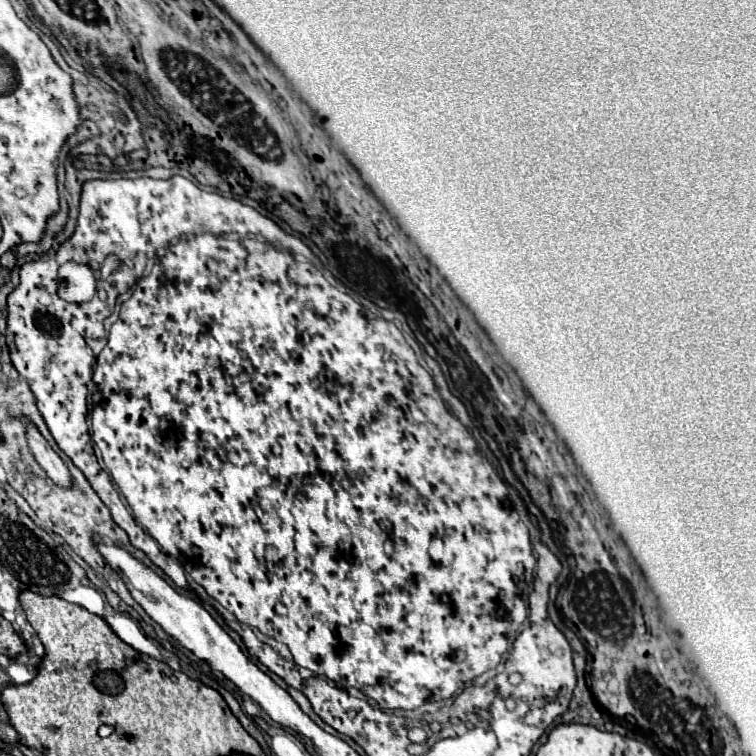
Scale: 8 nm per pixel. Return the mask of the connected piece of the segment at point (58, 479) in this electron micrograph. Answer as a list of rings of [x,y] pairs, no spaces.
[[[29,429],[27,431],[27,441],[29,441],[29,449],[35,455],[37,463],[43,467],[43,471],[53,479],[55,485],[63,487],[63,489],[71,489],[73,487],[73,477],[67,469],[67,465],[63,463],[63,459],[51,449],[51,445],[43,439],[43,435],[37,429]]]

